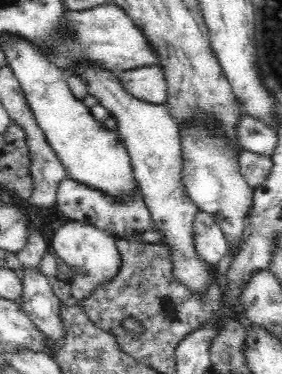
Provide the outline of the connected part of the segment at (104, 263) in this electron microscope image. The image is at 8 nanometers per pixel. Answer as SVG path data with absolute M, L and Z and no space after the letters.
M67 221L63 223L52 237L52 247L50 250L57 259L62 259L69 267L76 270L76 277L68 283L71 288L71 297L79 302L90 298L90 295L100 282L111 279L119 269L121 263L120 254L115 244L116 238L106 232L99 230L92 225Z

